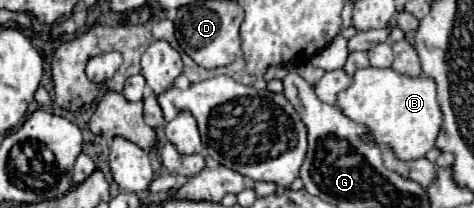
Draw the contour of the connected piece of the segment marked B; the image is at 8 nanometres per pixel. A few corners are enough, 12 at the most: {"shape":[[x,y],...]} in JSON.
{"shape":[[365,67],[335,107],[367,143],[425,157],[441,129],[435,81]]}

